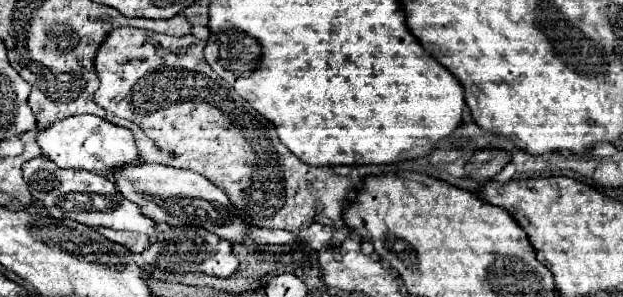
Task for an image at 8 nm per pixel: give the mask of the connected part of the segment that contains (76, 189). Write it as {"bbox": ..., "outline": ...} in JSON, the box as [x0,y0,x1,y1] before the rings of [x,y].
{"bbox":[23,158,159,236],"outline":[[[33,158],[23,164],[23,178],[29,184],[29,190],[35,200],[43,200],[49,216],[53,218],[69,218],[85,226],[105,226],[113,230],[129,230],[129,232],[141,232],[147,236],[159,234],[155,228],[155,222],[145,218],[135,204],[129,200],[123,200],[115,192],[115,184],[107,180],[105,176],[91,174],[91,172],[75,172],[75,170],[63,170],[57,168],[47,158]]]}

